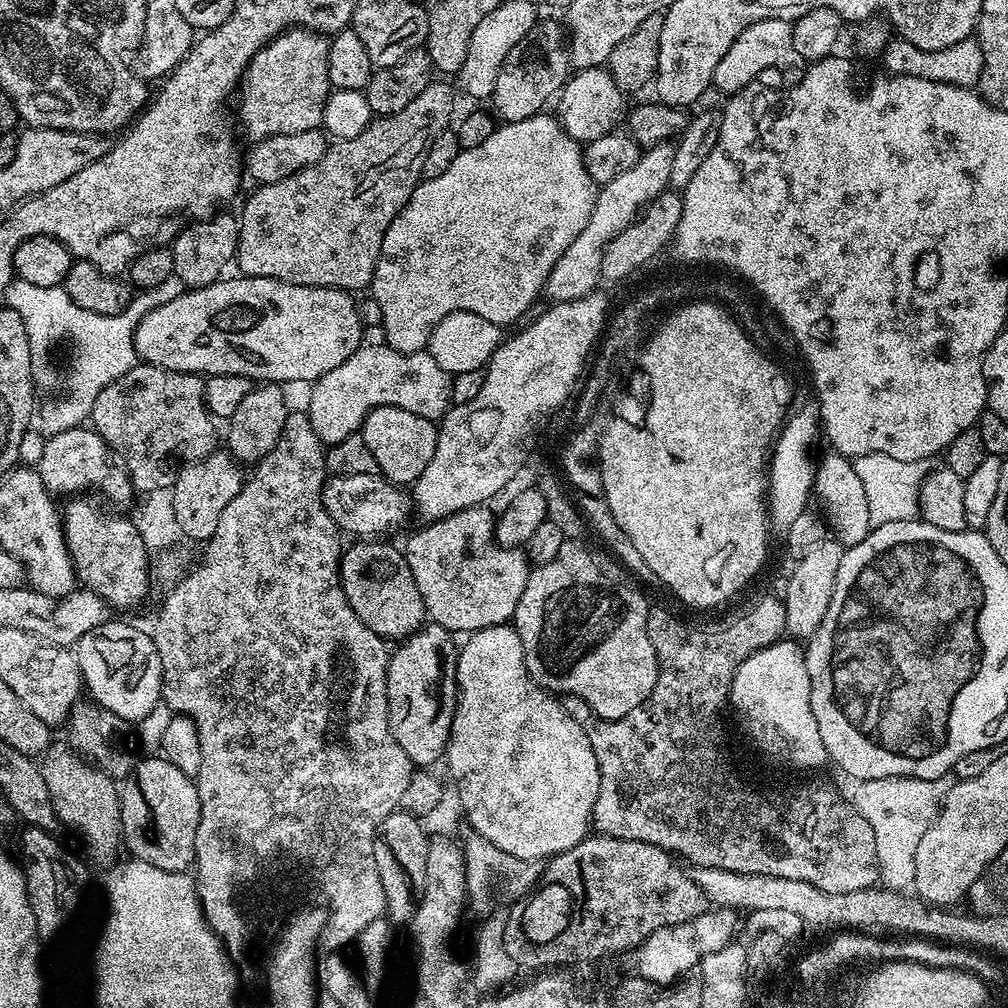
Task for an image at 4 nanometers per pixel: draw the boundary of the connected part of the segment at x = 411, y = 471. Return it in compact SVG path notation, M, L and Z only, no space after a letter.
M378 406L364 419L362 435L366 446L378 462L379 475L393 484L411 486L416 483L422 470L430 466L430 458L434 458L437 431L437 425L433 421L418 414L410 414L410 410Z

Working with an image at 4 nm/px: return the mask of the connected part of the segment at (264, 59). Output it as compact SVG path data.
M290 28L273 38L265 48L256 51L238 88L240 120L244 123L244 132L249 136L249 141L255 142L263 140L265 136L278 134L302 134L302 130L317 130L323 125L324 107L333 91L328 77L329 43L327 35L310 28Z

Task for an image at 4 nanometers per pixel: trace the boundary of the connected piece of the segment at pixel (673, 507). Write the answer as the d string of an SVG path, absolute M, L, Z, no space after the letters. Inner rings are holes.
M697 299L695 302L681 303L679 307L672 312L654 331L643 341L642 351L644 350L644 368L648 371L648 405L644 408L644 417L641 418L640 424L631 424L628 420L616 420L613 424L605 423L600 432L599 447L599 465L602 476L602 486L604 492L602 499L610 506L610 514L614 514L614 522L618 522L618 526L622 530L622 534L626 534L626 538L630 538L630 542L634 546L634 550L638 550L638 554L642 554L642 562L646 562L646 566L650 566L653 577L658 581L661 580L678 599L684 604L693 604L696 608L712 608L715 604L720 604L723 600L731 598L735 592L740 592L752 579L756 576L756 571L764 564L764 559L768 556L768 536L770 537L770 525L768 522L768 505L766 503L766 493L768 491L768 481L770 479L770 453L774 447L774 441L782 427L782 421L785 419L786 411L784 407L788 404L788 380L780 373L780 368L768 356L763 356L761 349L758 347L756 340L742 327L740 320L727 307L721 306L719 303L713 302L711 299Z

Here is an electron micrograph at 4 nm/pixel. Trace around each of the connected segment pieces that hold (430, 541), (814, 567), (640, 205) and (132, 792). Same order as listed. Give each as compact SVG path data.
M488 506L467 508L444 516L440 520L425 523L425 528L418 529L405 544L402 544L404 557L410 566L410 574L414 574L418 594L422 594L427 619L433 624L441 624L453 634L471 634L486 627L507 625L516 615L522 590L526 590L530 571L529 557L519 547L502 548L496 543L494 512L492 514L490 509Z
M829 538L818 542L818 546L811 548L802 559L791 565L792 573L789 574L788 581L784 584L784 592L782 591L782 599L786 606L786 632L791 639L797 642L807 642L814 634L818 634L818 626L822 626L822 618L826 618L826 609L830 607L830 598L834 594L834 582L838 578L838 566L842 563L844 550L845 545L839 540Z
M671 143L655 144L637 157L630 170L622 170L622 174L613 176L610 182L603 184L596 193L590 222L586 222L582 234L578 234L578 238L574 238L574 242L566 246L562 258L558 258L554 270L550 270L543 290L543 295L549 296L549 301L561 304L597 291L601 283L602 254L606 246L639 217L649 200L658 198L666 191L670 185L670 162L673 158L674 147Z
M148 754L133 774L132 780L122 784L120 797L120 831L122 844L128 848L133 857L142 862L150 862L150 866L158 866L158 870L171 872L188 872L196 863L194 838L198 834L200 821L200 803L196 781L183 773L178 766L172 765L160 754Z

